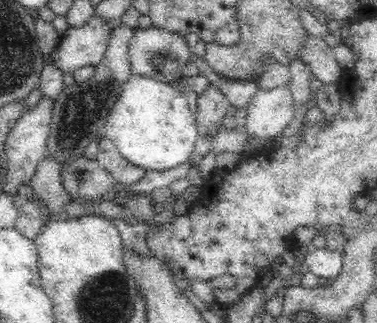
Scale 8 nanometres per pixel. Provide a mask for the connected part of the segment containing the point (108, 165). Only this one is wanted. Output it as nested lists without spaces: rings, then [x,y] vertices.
[[[104,136],[99,141],[97,162],[112,176],[116,184],[133,186],[145,175],[145,171],[135,167],[126,158],[123,158],[111,139]]]

